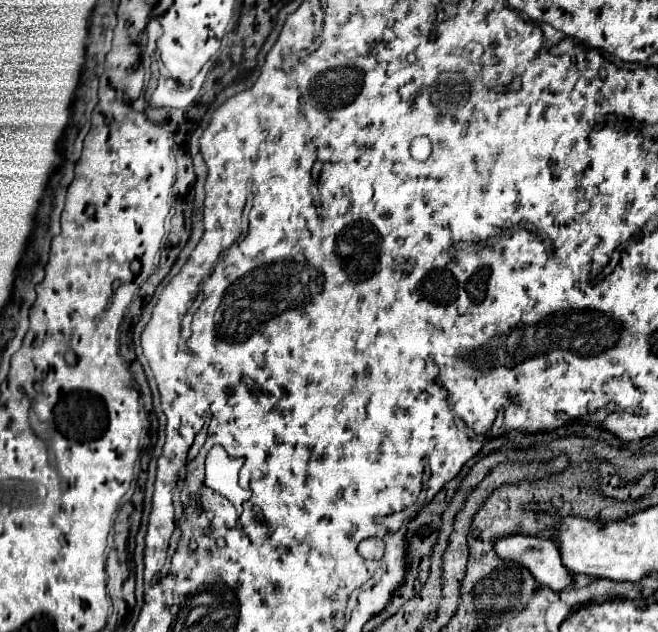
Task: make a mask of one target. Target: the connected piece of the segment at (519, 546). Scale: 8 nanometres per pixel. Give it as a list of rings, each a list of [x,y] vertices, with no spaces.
[[[509,535],[495,543],[495,551],[499,551],[503,559],[525,565],[539,585],[551,587],[553,591],[563,591],[573,585],[573,573],[567,571],[559,545],[549,537]]]

